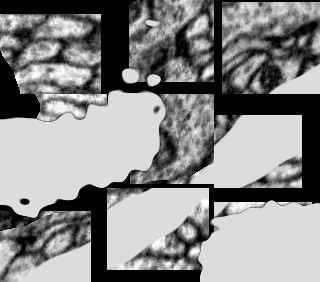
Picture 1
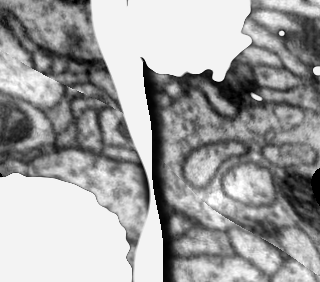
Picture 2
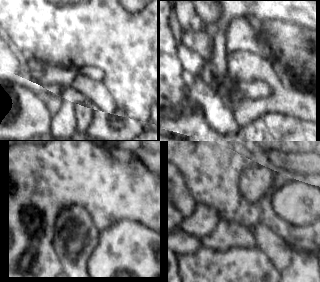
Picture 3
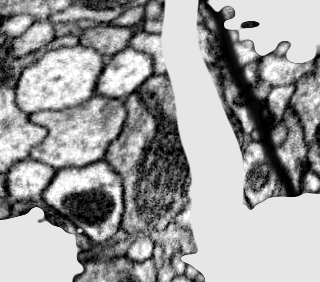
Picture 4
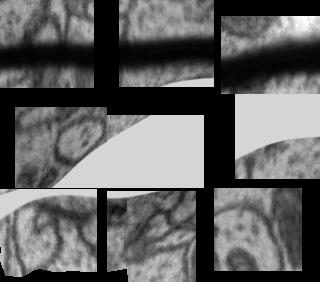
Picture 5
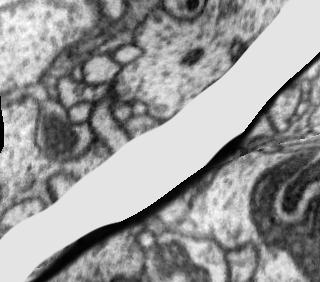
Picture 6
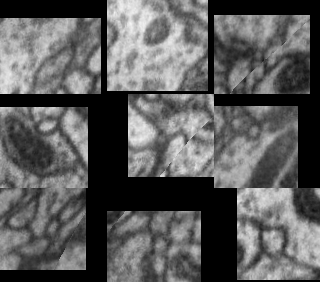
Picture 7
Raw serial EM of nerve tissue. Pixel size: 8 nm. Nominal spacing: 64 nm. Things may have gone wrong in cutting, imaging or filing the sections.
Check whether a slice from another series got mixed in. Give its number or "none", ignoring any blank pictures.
4

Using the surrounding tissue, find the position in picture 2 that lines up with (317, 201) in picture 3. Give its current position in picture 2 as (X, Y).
(268, 184)

